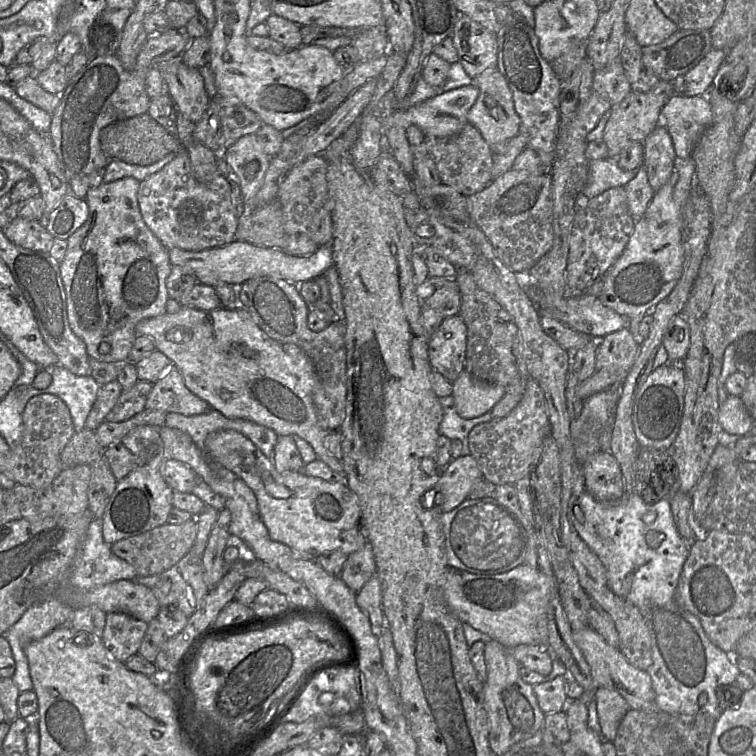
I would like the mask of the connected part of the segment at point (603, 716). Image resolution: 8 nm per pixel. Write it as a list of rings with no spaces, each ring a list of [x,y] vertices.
[[[605,686],[595,689],[594,700],[602,734],[612,742],[617,735],[621,720],[631,708],[618,691]]]

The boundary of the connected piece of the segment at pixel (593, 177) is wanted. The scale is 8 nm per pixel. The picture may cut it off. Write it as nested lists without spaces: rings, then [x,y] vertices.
[[[615,158],[591,159],[588,180],[580,196],[590,199],[609,188],[624,187],[635,175],[636,170],[621,169]]]

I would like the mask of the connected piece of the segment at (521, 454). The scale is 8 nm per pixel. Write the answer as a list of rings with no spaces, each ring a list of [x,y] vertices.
[[[530,376],[525,388],[520,402],[508,415],[478,424],[468,435],[470,454],[475,458],[483,478],[495,485],[515,485],[521,479],[530,477],[541,457],[544,440],[551,434],[543,390]]]

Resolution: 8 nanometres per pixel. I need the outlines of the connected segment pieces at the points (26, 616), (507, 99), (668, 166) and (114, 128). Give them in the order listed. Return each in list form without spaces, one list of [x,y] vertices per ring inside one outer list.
[[[50,596],[27,609],[4,634],[15,661],[15,671],[11,678],[20,693],[33,690],[29,663],[25,653],[26,647],[60,625],[71,623],[73,612],[74,609],[70,606]]]
[[[488,69],[474,79],[480,93],[467,114],[468,122],[479,130],[487,144],[496,154],[511,138],[520,132],[521,119],[518,115],[512,91],[502,73],[497,69]]]
[[[659,124],[642,141],[648,182],[656,192],[668,180],[677,159],[668,129]]]
[[[147,113],[108,125],[102,130],[100,140],[108,159],[140,166],[156,163],[170,153],[178,154],[182,149],[178,138],[169,134]]]

